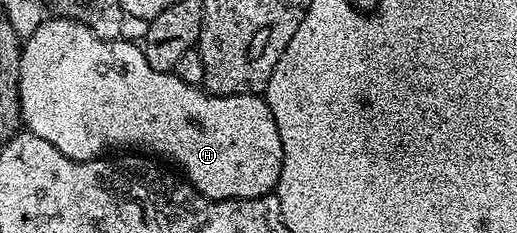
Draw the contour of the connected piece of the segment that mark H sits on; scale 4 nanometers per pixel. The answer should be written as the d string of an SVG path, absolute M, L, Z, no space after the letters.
M50 17L37 29L30 38L24 39L20 47L21 67L18 69L19 100L21 101L21 120L28 133L39 136L39 140L47 140L47 144L55 144L63 156L76 162L92 162L106 152L104 150L117 150L122 146L122 151L129 152L134 146L134 151L144 152L158 159L170 158L177 162L176 169L195 187L205 198L219 200L247 200L248 198L262 198L265 194L276 191L279 172L283 168L283 140L279 140L279 128L275 128L275 116L271 116L271 108L265 103L264 97L259 94L211 94L201 86L192 86L172 72L159 72L147 64L147 56L142 52L140 45L135 41L114 40L100 38L83 24L66 18Z

